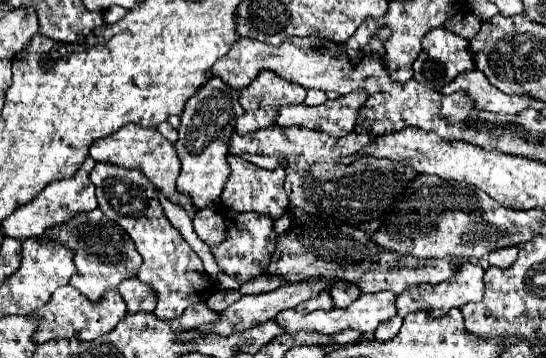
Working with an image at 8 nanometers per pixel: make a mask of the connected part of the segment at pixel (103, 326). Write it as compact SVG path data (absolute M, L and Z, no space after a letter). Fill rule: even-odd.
M70 284L60 286L48 304L44 304L40 310L32 312L32 316L40 318L40 326L34 334L36 342L46 342L46 332L52 334L52 338L76 338L76 340L96 340L98 336L104 336L116 328L116 324L126 316L126 304L118 290L114 290L114 296L104 296L98 304L90 302L86 296L82 296L76 288Z

